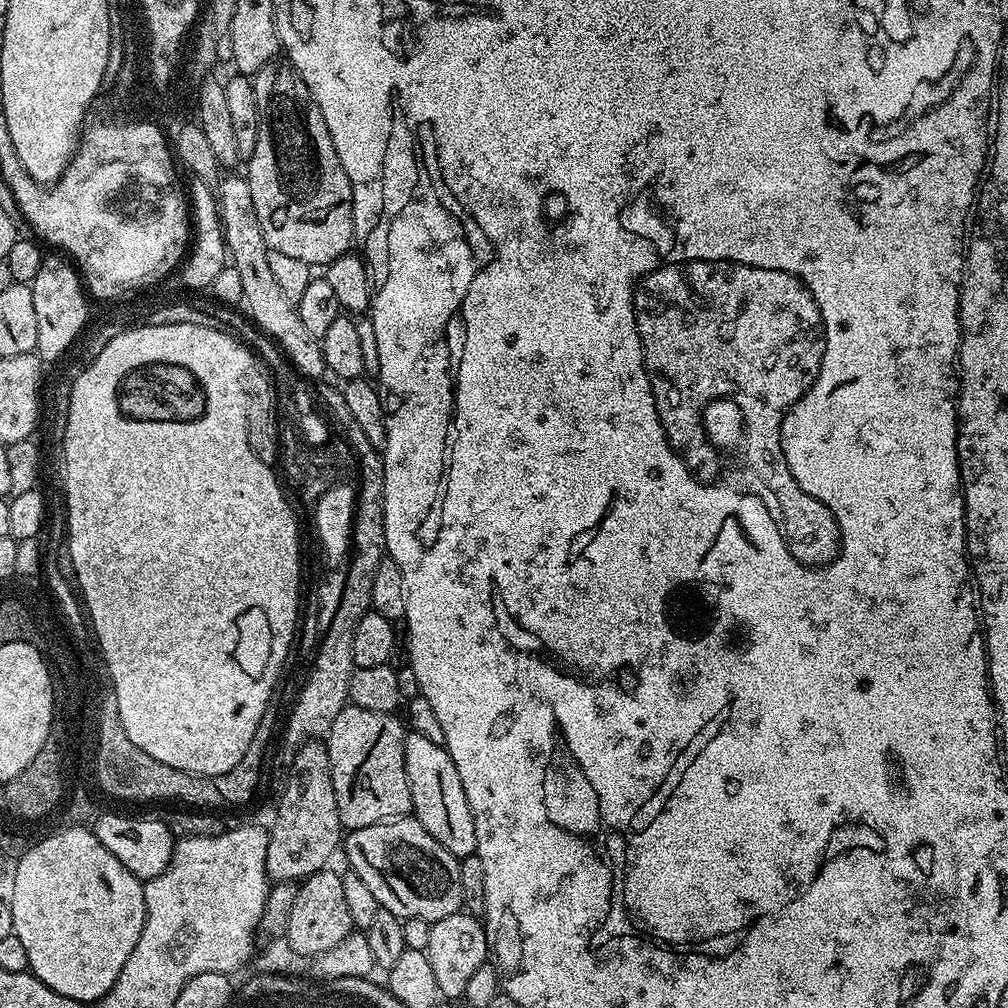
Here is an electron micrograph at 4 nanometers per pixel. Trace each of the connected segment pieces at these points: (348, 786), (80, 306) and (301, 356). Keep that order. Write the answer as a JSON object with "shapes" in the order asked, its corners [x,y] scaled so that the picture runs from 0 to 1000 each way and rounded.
{"shapes":[[[[346,697],[327,720],[323,731],[325,751],[329,757],[331,792],[335,792],[337,816],[342,822],[379,817],[409,806],[401,755],[403,718],[395,711],[387,706],[359,704]]],[[[49,253],[45,256],[38,268],[38,276],[34,276],[32,281],[34,309],[38,314],[38,343],[35,350],[44,359],[56,357],[67,344],[71,345],[89,317],[87,315],[89,298],[78,269],[66,257],[56,254]]],[[[234,173],[223,174],[217,180],[216,205],[219,210],[219,221],[222,224],[223,245],[227,250],[230,264],[239,273],[243,307],[246,306],[245,311],[249,318],[279,343],[284,355],[299,374],[304,376],[304,374],[322,373],[324,365],[316,338],[305,330],[304,323],[301,322],[300,315],[297,315],[293,303],[284,300],[280,288],[269,274],[269,267],[264,259],[267,246],[260,232],[259,222],[256,220],[246,180],[241,174],[230,174]]]]}

